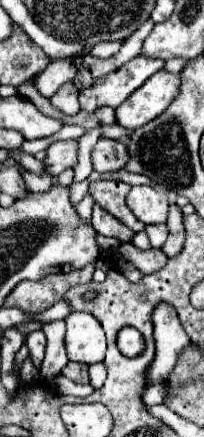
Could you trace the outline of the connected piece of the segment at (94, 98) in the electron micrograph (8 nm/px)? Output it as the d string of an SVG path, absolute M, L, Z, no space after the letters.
M131 59L117 71L97 79L91 87L79 91L79 105L83 111L95 111L97 107L119 107L141 83L163 69L159 59Z

